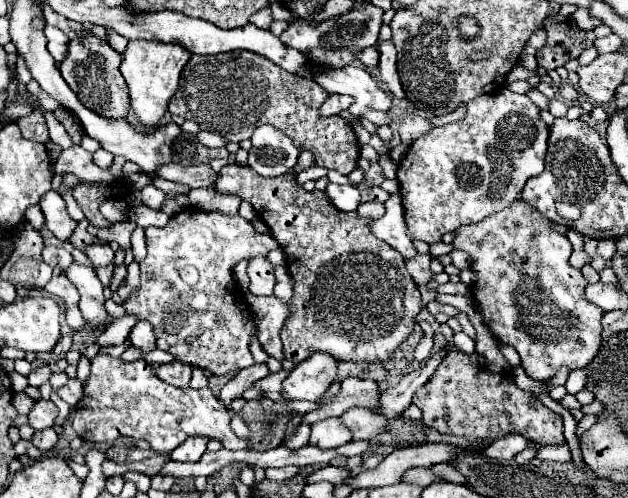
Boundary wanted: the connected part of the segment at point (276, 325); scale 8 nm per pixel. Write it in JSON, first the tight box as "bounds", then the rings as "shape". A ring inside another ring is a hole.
{"bounds":[246,295,288,361],"shape":[[[246,295],[246,303],[258,323],[258,343],[266,351],[266,355],[282,361],[282,343],[280,343],[280,329],[282,323],[288,319],[288,303],[278,297],[254,297]]]}

